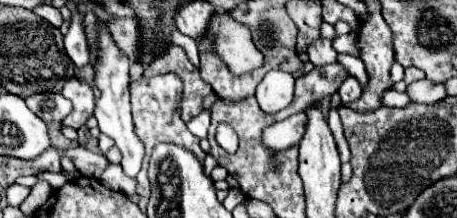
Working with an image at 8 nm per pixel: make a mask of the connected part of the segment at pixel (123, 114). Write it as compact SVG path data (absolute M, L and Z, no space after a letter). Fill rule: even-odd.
M99 21L99 47L97 47L97 61L93 63L95 67L95 85L101 91L101 97L95 101L95 117L99 121L99 129L101 133L109 135L115 145L119 147L123 161L121 167L125 171L125 175L135 177L141 169L141 159L143 159L143 143L139 141L139 137L135 135L133 129L133 121L131 121L131 103L129 103L129 57L125 53L119 51L119 47L113 43L109 29L105 27L105 23Z

